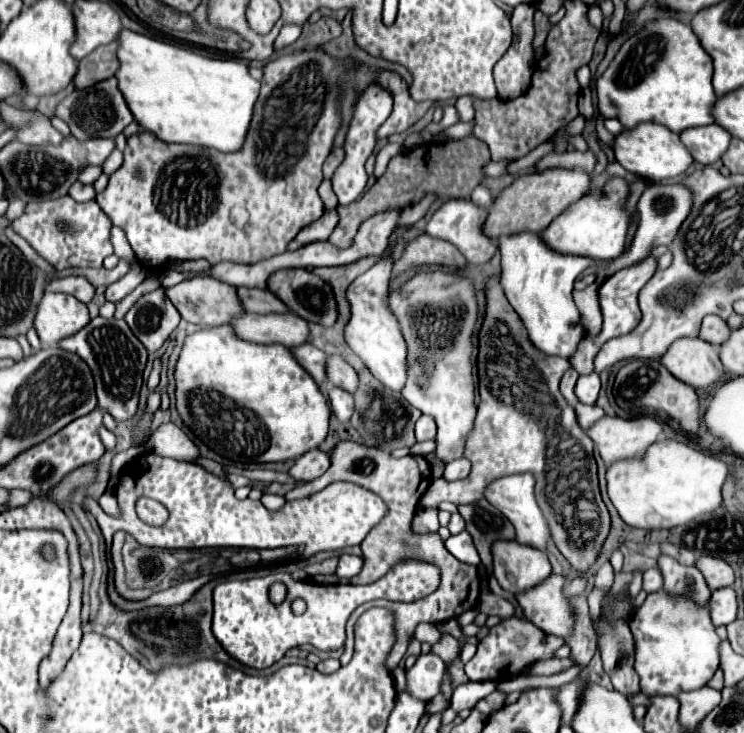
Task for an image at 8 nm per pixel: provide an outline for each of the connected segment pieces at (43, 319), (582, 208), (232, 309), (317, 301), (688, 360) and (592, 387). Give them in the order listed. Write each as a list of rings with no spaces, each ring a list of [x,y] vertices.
[[[45,291],[35,313],[35,329],[43,347],[57,347],[61,337],[69,337],[89,323],[87,305],[65,293]]]
[[[613,177],[605,193],[589,193],[569,205],[551,225],[541,233],[541,239],[545,245],[561,255],[581,255],[589,259],[615,259],[623,253],[625,247],[625,235],[627,235],[627,225],[631,215],[625,213],[623,205],[629,195],[629,187],[625,179]]]
[[[195,277],[191,281],[183,281],[183,283],[167,289],[165,293],[185,321],[201,325],[201,327],[227,325],[233,317],[237,317],[237,313],[243,313],[241,303],[237,301],[235,287],[225,285],[225,283],[221,283],[217,279],[211,279],[211,277]]]
[[[279,269],[269,277],[267,287],[289,307],[289,311],[303,317],[305,321],[321,323],[323,327],[331,327],[337,321],[337,305],[331,287],[307,269]]]
[[[677,339],[667,353],[661,357],[661,363],[677,377],[679,381],[685,381],[687,385],[693,385],[693,389],[705,389],[711,387],[721,379],[725,373],[721,361],[719,361],[719,347],[705,343],[703,339]]]
[[[589,373],[589,375],[581,375],[577,385],[575,385],[575,395],[581,403],[587,403],[587,405],[595,405],[597,401],[597,395],[599,395],[599,389],[601,389],[601,381],[599,381],[599,375],[597,373]]]

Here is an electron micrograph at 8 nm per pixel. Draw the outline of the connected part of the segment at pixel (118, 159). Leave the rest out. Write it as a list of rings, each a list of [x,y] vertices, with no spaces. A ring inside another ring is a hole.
[[[115,149],[115,151],[107,157],[107,161],[101,165],[101,167],[103,167],[103,173],[105,173],[105,175],[111,175],[113,171],[117,171],[117,169],[119,169],[119,165],[121,165],[121,163],[123,163],[123,153]]]

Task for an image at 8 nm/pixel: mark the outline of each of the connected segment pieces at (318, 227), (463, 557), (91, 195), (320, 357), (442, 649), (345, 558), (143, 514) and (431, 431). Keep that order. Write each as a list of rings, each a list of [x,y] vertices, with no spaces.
[[[335,209],[325,211],[321,219],[317,219],[313,225],[307,225],[305,229],[301,229],[301,233],[297,233],[297,237],[287,245],[287,251],[295,251],[295,249],[309,245],[313,241],[325,241],[333,233],[337,223],[339,223],[337,211]]]
[[[467,531],[451,535],[445,541],[445,547],[447,547],[447,551],[453,557],[457,557],[463,563],[469,563],[469,565],[479,565],[481,563],[479,561],[479,553],[477,553],[477,549],[475,549],[475,545],[473,545],[473,541],[471,541],[471,537],[469,537]]]
[[[75,181],[75,185],[69,189],[69,195],[75,201],[89,201],[89,199],[95,199],[95,189],[93,189],[93,185],[85,185],[81,181]]]
[[[303,343],[299,347],[291,347],[293,357],[297,359],[297,363],[317,381],[323,383],[325,381],[325,353],[319,351],[317,347],[313,347],[311,343]]]
[[[443,633],[443,639],[437,643],[437,645],[433,645],[431,647],[431,653],[435,653],[435,655],[439,655],[445,663],[453,663],[457,657],[459,657],[459,641],[457,639],[453,639],[451,635],[447,635],[447,633]]]
[[[343,553],[343,555],[339,557],[339,565],[337,565],[337,571],[335,571],[335,573],[337,573],[339,577],[347,577],[347,579],[351,579],[351,577],[355,577],[355,575],[361,571],[361,565],[363,565],[361,557]]]
[[[141,499],[137,501],[137,515],[141,521],[149,523],[149,525],[163,525],[167,521],[167,509],[153,501],[153,499]]]
[[[421,415],[417,425],[415,425],[415,435],[417,435],[417,441],[427,441],[427,439],[435,439],[435,433],[437,433],[437,425],[433,421],[433,417],[429,415]]]

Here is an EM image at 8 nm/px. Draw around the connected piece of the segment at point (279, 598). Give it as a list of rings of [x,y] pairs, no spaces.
[[[276,582],[270,587],[269,597],[272,603],[280,604],[286,597],[287,589],[283,583]]]

